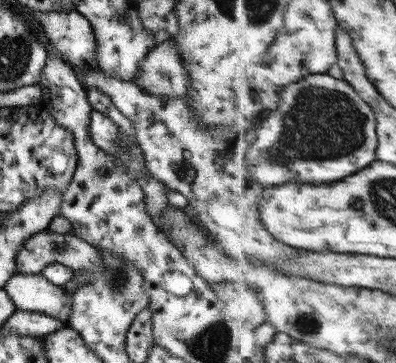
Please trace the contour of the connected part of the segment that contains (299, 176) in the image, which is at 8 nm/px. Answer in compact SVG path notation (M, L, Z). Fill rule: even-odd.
M328 73L311 74L301 82L286 85L280 93L278 110L264 111L256 118L262 116L266 124L260 124L260 128L256 124L252 152L238 154L238 161L246 156L248 170L262 187L296 181L314 185L334 183L360 173L378 159L378 122L372 105L344 78L334 78ZM306 162L318 162L320 168L306 166Z

